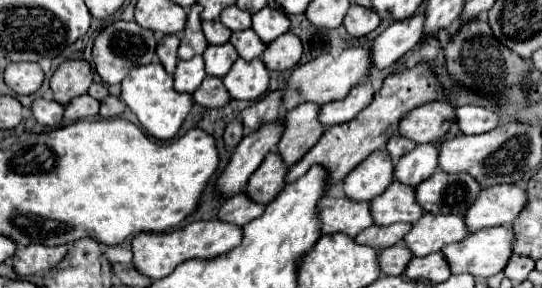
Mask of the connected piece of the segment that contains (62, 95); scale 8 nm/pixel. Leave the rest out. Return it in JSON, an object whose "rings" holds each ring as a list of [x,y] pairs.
{"rings":[[[64,61],[50,79],[54,101],[60,105],[70,103],[74,97],[84,95],[92,83],[92,67],[86,61]]]}

